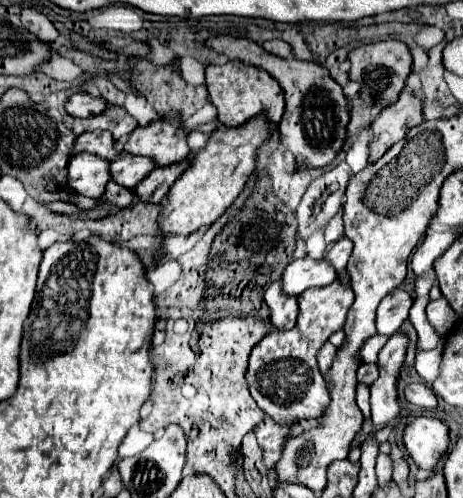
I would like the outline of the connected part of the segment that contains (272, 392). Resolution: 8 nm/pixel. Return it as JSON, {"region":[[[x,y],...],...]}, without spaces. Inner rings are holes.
{"region":[[[337,277],[331,285],[307,289],[299,297],[297,325],[291,331],[267,333],[251,351],[247,383],[257,405],[277,423],[291,425],[301,417],[319,417],[329,405],[329,391],[317,367],[317,351],[321,345],[345,325],[347,311],[353,303],[353,291]]]}

